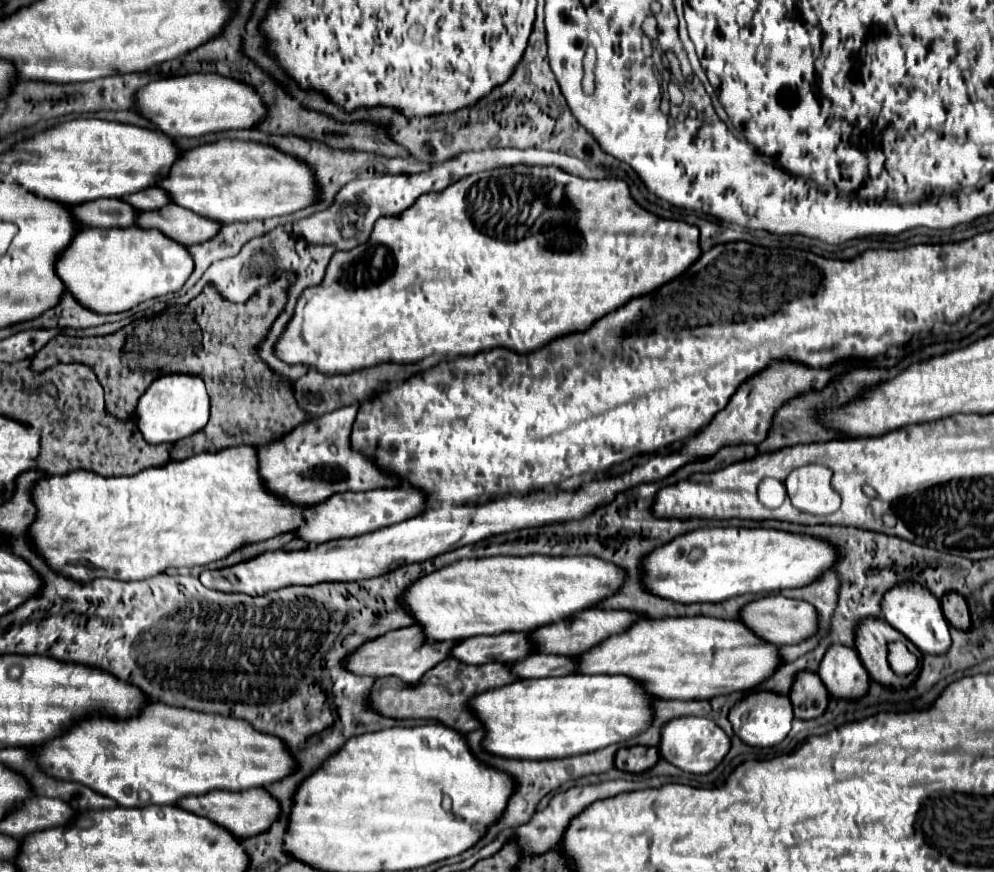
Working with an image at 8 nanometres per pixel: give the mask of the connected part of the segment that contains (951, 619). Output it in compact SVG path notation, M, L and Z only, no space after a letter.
M948 593L942 601L942 611L946 621L950 623L950 627L958 629L958 631L970 631L972 629L972 619L970 619L970 609L964 597L960 597L958 593Z

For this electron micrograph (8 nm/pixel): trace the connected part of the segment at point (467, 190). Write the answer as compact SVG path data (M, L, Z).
M546 165L500 167L494 171L462 177L460 181L456 181L454 185L446 187L440 193L424 193L422 197L416 199L412 207L408 207L400 215L380 217L372 229L368 245L364 243L350 251L336 251L326 267L326 275L322 283L304 289L302 295L298 297L294 315L274 345L274 355L288 365L304 365L324 375L336 375L336 373L346 375L386 361L416 363L430 355L446 355L446 357L476 355L484 349L492 349L500 345L504 345L506 349L516 349L518 353L530 353L532 349L546 345L546 341L558 337L560 333L568 333L572 329L584 329L588 321L596 321L596 317L608 313L608 309L616 309L616 305L624 305L628 297L636 297L640 293L648 293L648 289L654 289L656 285L664 285L664 281L670 281L672 277L676 277L676 273L682 273L692 261L696 261L700 253L702 251L698 247L698 229L694 225L674 219L662 219L642 209L630 197L628 185L624 181L580 179L558 167L546 167Z

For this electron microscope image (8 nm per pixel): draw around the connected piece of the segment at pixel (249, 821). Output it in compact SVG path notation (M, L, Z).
M248 789L248 793L228 793L228 791L212 791L208 797L188 797L180 801L182 809L190 809L192 813L200 813L202 817L208 817L216 821L218 825L224 825L228 831L232 831L236 837L254 837L264 831L268 831L280 817L280 803L276 797L272 797L266 789Z

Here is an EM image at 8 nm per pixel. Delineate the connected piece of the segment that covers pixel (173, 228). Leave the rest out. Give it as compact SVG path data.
M166 205L154 211L140 211L136 223L144 229L160 229L168 237L184 245L204 243L214 237L222 227L220 221L208 221L206 217L200 217L190 209L178 205Z

